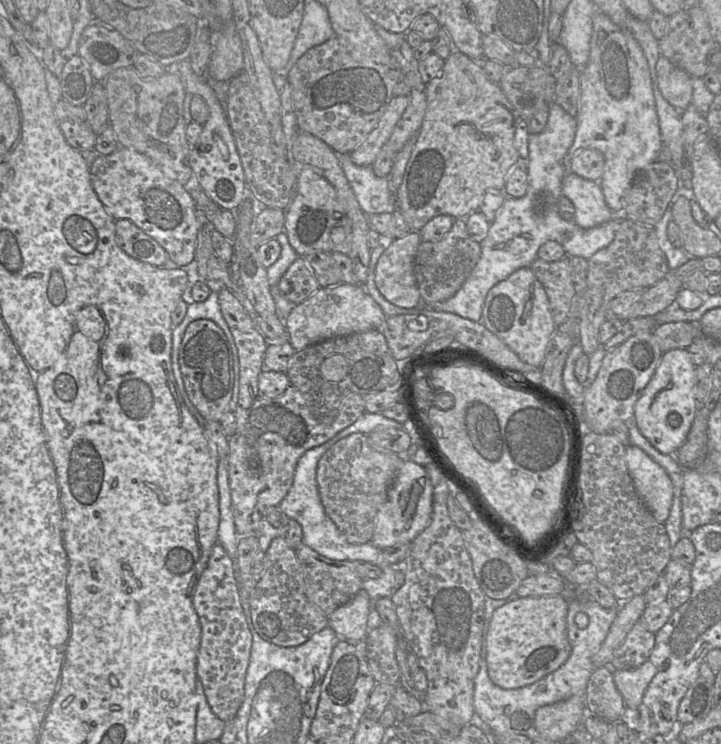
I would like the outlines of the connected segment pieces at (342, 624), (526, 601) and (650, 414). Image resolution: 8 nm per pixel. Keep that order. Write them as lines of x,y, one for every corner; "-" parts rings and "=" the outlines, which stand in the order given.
360,591
347,603
328,616
328,626
341,638
350,642
363,642
369,631
367,619
372,608
368,594
=
562,595
518,597
495,609
486,638
486,661
489,678
496,686
514,689
530,685
567,660
571,652
566,627
567,609
567,601
=
687,349
664,352
652,378
634,406
640,433
662,454
674,455
687,439
697,412
696,366

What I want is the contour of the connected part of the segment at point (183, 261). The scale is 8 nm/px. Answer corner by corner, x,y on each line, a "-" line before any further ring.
120,147
108,155
99,154
90,166
90,178
105,210
115,220
131,220
157,241
165,249
169,259
179,267
186,267
195,259
197,236
200,229
195,201
183,185
166,177
146,155
128,147

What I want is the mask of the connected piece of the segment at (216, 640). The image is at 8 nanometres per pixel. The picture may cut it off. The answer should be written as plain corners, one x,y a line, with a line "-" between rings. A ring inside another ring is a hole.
220,543
212,548
207,566
195,585
192,601
200,628
197,678
202,682
211,710
226,722
236,715
244,699
252,634
240,602
234,561

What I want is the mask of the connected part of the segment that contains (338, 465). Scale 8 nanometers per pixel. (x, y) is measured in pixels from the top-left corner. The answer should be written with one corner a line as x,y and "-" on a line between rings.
354,433
337,441
319,460
316,480
322,505
327,516
334,522
348,543
360,545
371,542
376,514
385,502
403,460
404,455
374,449
369,444
368,435
363,433

